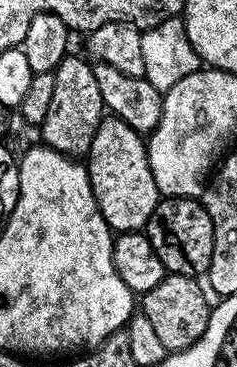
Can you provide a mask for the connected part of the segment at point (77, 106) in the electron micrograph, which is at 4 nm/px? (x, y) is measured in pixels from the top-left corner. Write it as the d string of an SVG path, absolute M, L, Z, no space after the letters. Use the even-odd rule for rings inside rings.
M68 56L61 60L61 64L57 64L53 71L53 101L49 103L49 112L45 112L41 127L42 145L76 160L82 159L90 152L93 136L97 136L97 128L105 117L101 88L97 88L93 65L86 57L83 58Z

